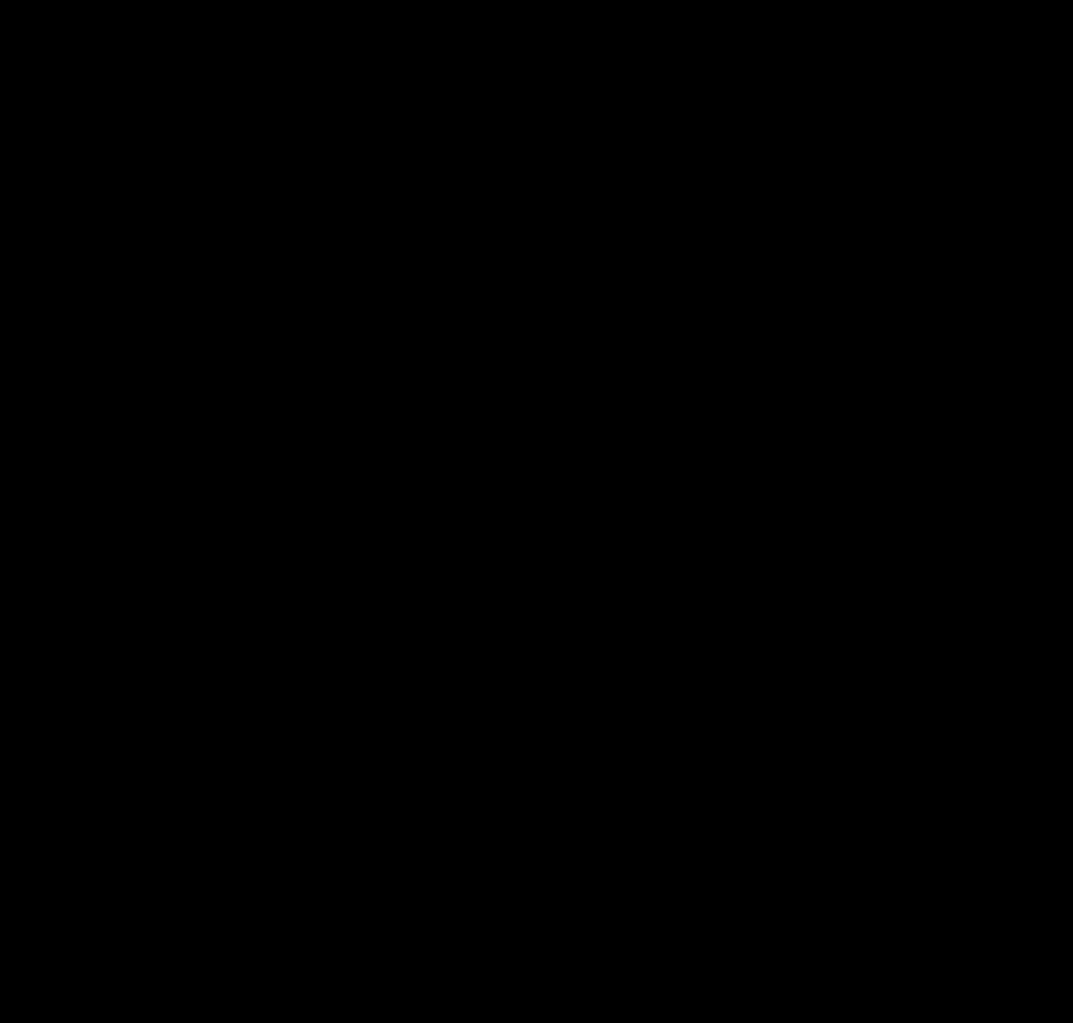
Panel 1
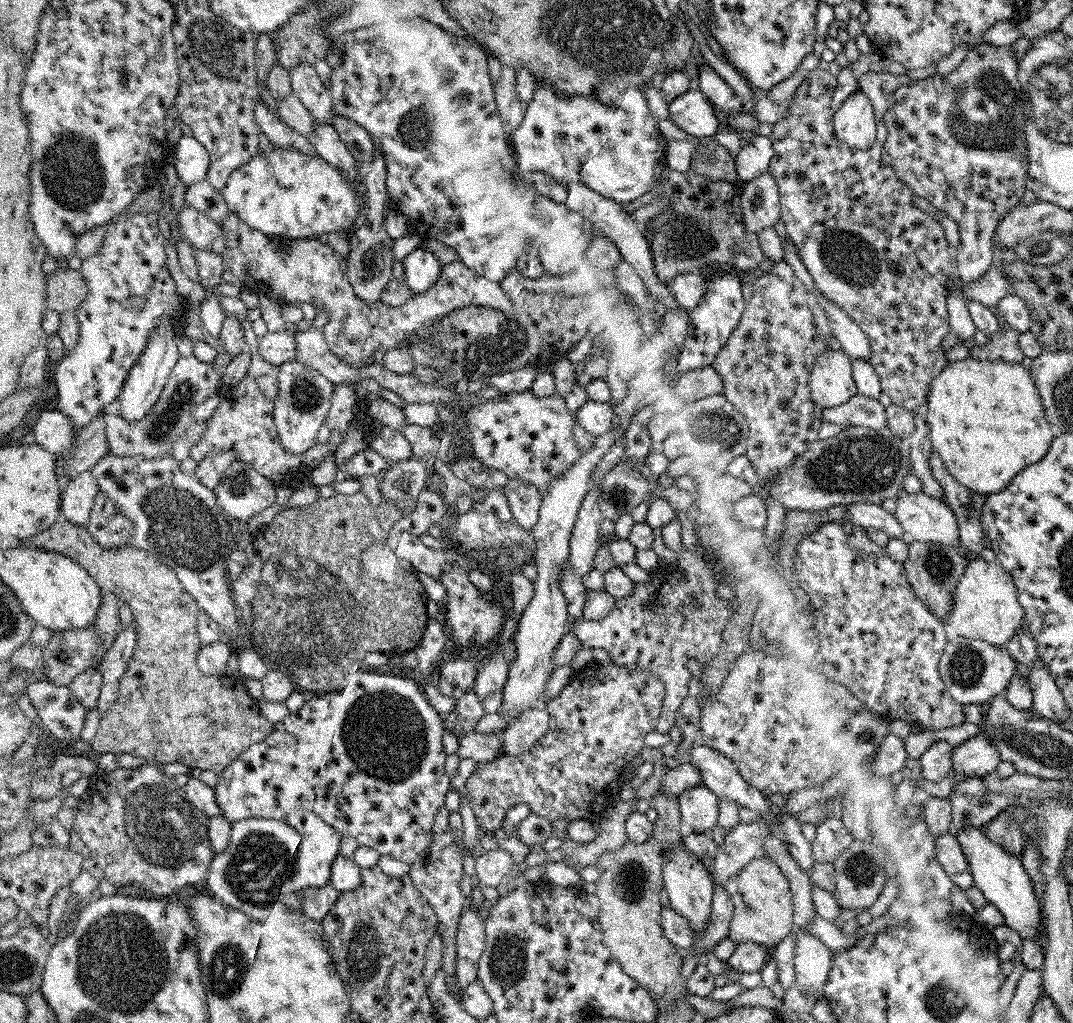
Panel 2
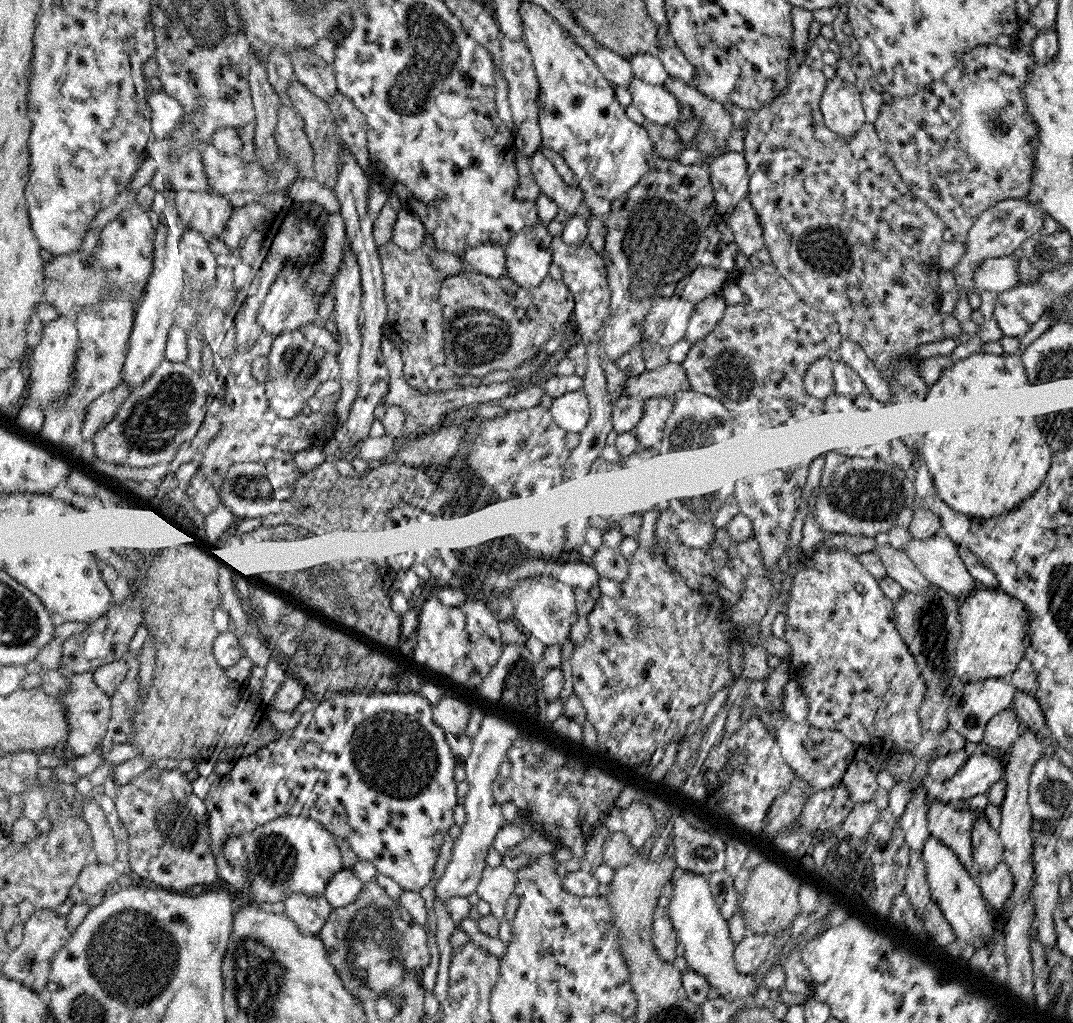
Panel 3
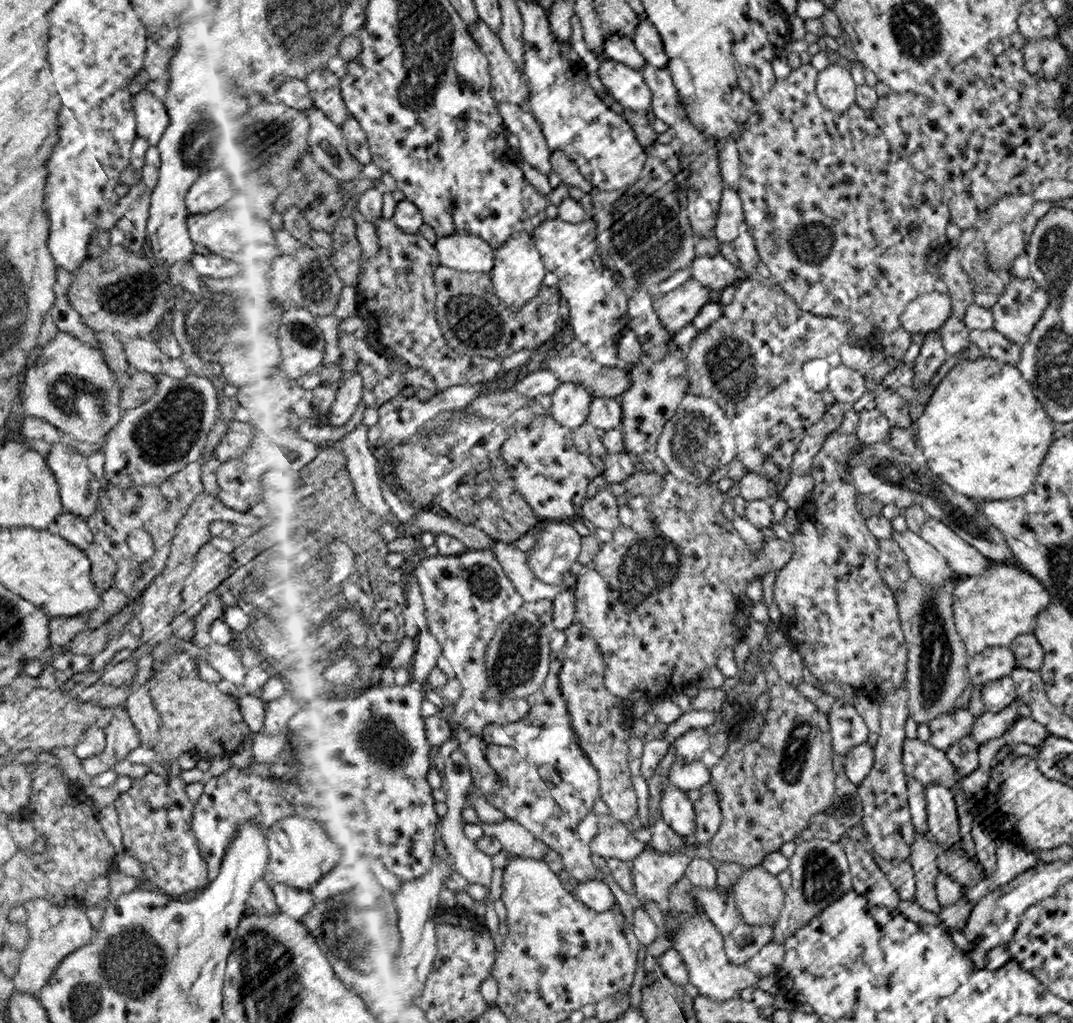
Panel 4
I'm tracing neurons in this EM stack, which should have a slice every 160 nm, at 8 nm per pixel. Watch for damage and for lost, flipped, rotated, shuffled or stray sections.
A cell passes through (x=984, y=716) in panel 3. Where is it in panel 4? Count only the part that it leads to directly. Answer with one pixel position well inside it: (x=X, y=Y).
(x=996, y=663)

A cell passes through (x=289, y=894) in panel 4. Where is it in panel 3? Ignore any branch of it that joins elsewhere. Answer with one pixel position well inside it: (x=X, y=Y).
(x=311, y=912)

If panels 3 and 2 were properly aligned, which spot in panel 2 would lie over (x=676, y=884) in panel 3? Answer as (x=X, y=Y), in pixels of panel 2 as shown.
(x=677, y=883)

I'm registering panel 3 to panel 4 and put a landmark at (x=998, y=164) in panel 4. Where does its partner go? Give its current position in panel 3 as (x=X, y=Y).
(x=1000, y=172)

